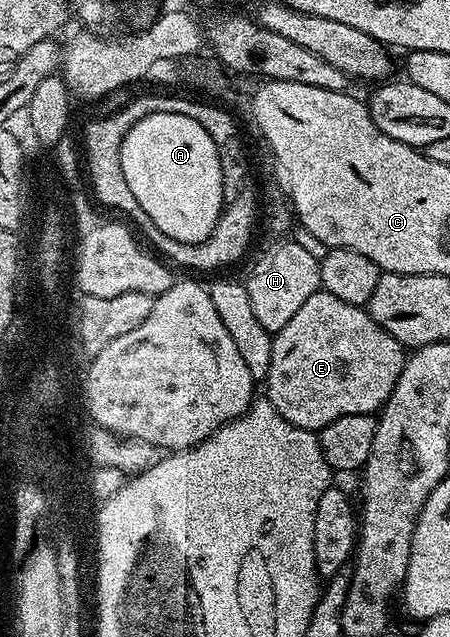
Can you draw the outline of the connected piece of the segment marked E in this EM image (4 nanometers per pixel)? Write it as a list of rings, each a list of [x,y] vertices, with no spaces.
[[[322,289],[315,291],[313,297],[309,297],[309,301],[305,301],[305,305],[301,305],[301,309],[297,309],[297,313],[293,313],[291,320],[285,324],[285,329],[274,332],[271,344],[273,345],[273,357],[269,357],[269,373],[265,380],[265,386],[267,386],[266,399],[275,406],[277,413],[281,413],[281,417],[285,417],[285,421],[289,421],[306,431],[316,433],[325,425],[348,415],[371,415],[378,412],[393,393],[395,382],[399,379],[399,374],[405,362],[403,344],[398,343],[381,325],[377,325],[377,321],[373,321],[373,317],[367,314],[363,307],[349,305],[345,301],[341,301],[341,297],[333,297],[333,293]]]

